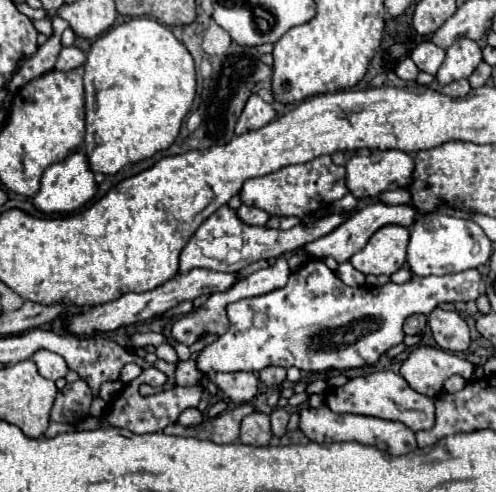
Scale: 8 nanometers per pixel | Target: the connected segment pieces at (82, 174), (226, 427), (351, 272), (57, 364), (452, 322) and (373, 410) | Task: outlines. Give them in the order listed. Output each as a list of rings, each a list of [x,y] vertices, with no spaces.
[[[81,151],[69,155],[65,161],[51,165],[43,177],[41,177],[41,187],[33,197],[33,207],[45,215],[55,215],[55,213],[73,213],[81,209],[97,191],[97,183],[93,179],[93,171],[87,165],[87,159]]]
[[[245,403],[245,405],[239,405],[231,411],[225,411],[213,419],[207,419],[195,427],[183,427],[183,425],[167,425],[163,431],[165,433],[173,433],[173,435],[179,435],[179,437],[201,437],[201,439],[207,439],[207,441],[217,441],[219,445],[223,443],[233,443],[239,439],[239,427],[241,427],[241,419],[245,415],[251,415],[255,413],[255,407]]]
[[[349,261],[339,263],[337,275],[339,275],[341,281],[343,281],[345,285],[349,285],[349,287],[361,287],[361,285],[365,285],[365,275],[359,273],[359,271],[349,263]]]
[[[39,349],[37,353],[33,353],[31,357],[39,369],[39,375],[45,377],[45,379],[51,379],[51,381],[57,381],[61,377],[67,375],[67,363],[61,355],[57,353],[51,353],[47,349]]]
[[[435,309],[429,315],[429,327],[437,345],[445,351],[465,351],[471,343],[469,327],[463,321],[463,317],[455,311]]]
[[[377,371],[377,373],[365,375],[365,377],[349,379],[343,387],[333,389],[325,397],[325,401],[327,401],[329,409],[335,413],[355,413],[355,415],[369,415],[369,417],[379,417],[379,419],[387,419],[387,421],[401,421],[415,433],[423,431],[423,429],[431,429],[435,423],[433,399],[415,393],[409,387],[409,383],[393,371]]]

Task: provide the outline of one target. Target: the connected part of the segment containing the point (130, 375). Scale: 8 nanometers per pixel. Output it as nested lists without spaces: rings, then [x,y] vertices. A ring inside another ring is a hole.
[[[129,363],[129,365],[123,367],[123,371],[121,371],[121,375],[119,375],[119,381],[127,385],[127,383],[131,383],[137,375],[141,375],[141,367],[135,365],[135,363]]]

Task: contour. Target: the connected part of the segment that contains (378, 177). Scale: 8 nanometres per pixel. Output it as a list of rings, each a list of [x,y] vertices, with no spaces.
[[[361,149],[357,151],[351,161],[347,163],[347,189],[355,199],[377,199],[381,197],[385,191],[393,191],[399,187],[409,187],[413,183],[413,159],[397,149],[389,149],[389,151],[369,151],[369,149]]]

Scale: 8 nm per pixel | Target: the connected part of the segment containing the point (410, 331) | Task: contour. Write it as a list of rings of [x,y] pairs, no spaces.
[[[411,315],[405,325],[403,325],[403,331],[405,335],[415,335],[415,333],[421,333],[427,325],[427,317],[425,315]]]

